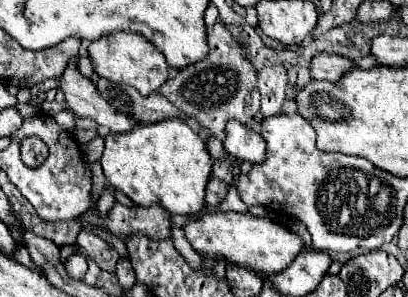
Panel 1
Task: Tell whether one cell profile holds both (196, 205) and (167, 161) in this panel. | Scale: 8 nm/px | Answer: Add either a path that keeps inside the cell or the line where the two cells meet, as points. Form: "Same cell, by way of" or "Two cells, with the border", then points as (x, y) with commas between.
Same cell, by way of (171, 169)

